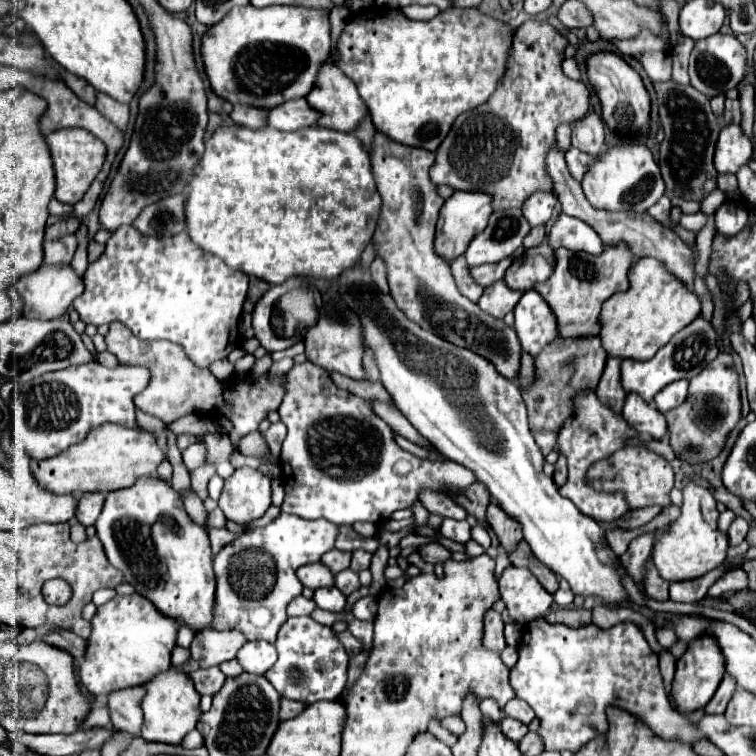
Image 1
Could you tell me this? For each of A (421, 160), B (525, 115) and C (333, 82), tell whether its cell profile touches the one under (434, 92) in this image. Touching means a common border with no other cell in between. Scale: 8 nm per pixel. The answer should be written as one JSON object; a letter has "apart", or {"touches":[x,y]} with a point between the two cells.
{"A":{"touches":[404,144]},"B":{"touches":[482,102]},"C":{"touches":[353,82]}}

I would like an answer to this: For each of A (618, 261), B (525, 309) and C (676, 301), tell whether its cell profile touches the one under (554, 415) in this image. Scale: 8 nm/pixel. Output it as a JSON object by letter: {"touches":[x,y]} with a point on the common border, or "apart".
{"A":{"touches":[579,337]},"B":{"touches":[546,346]},"C":{"touches":[603,345]}}

